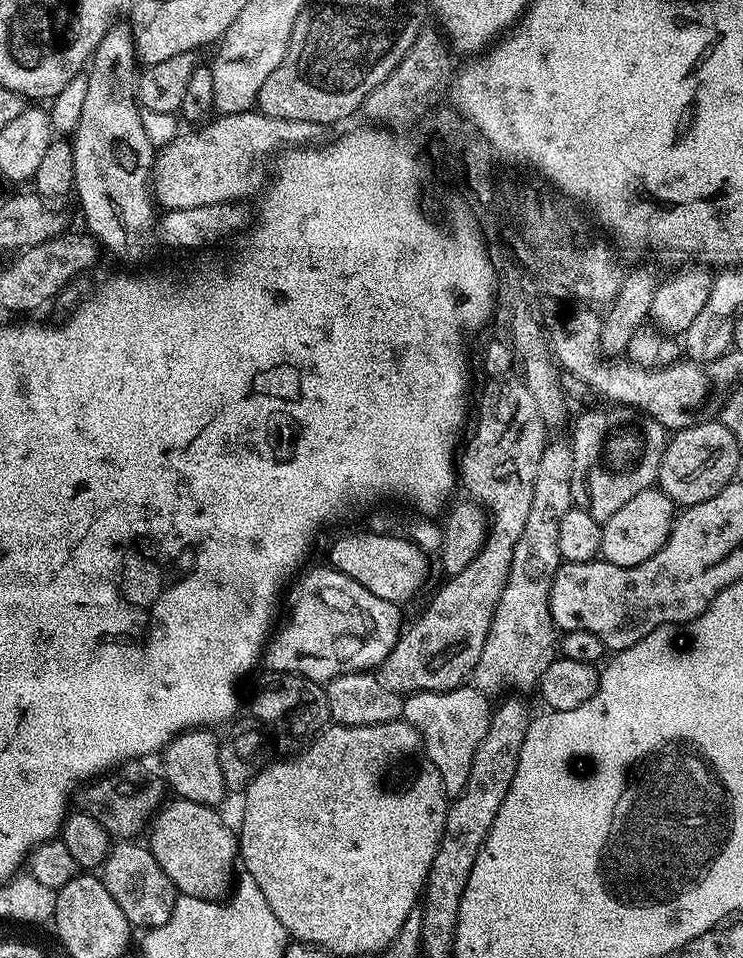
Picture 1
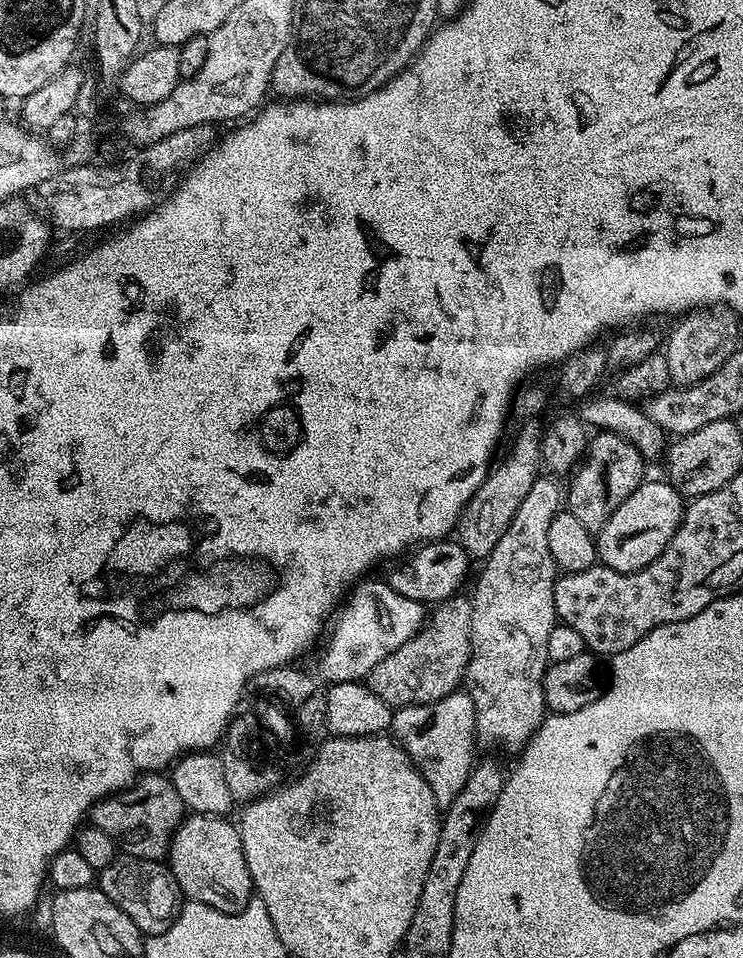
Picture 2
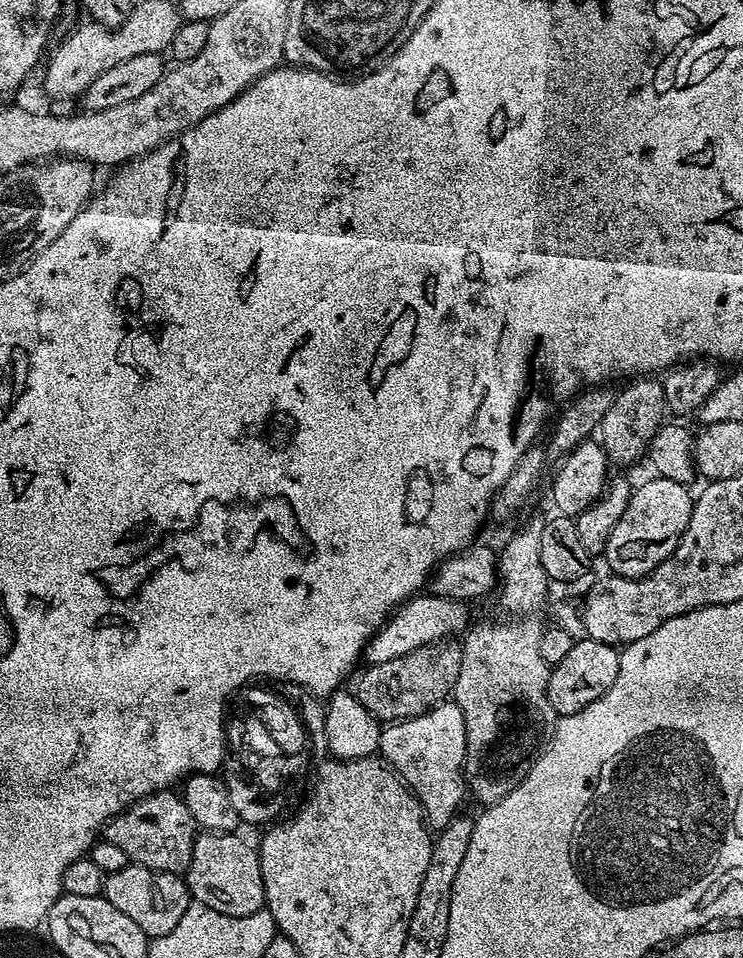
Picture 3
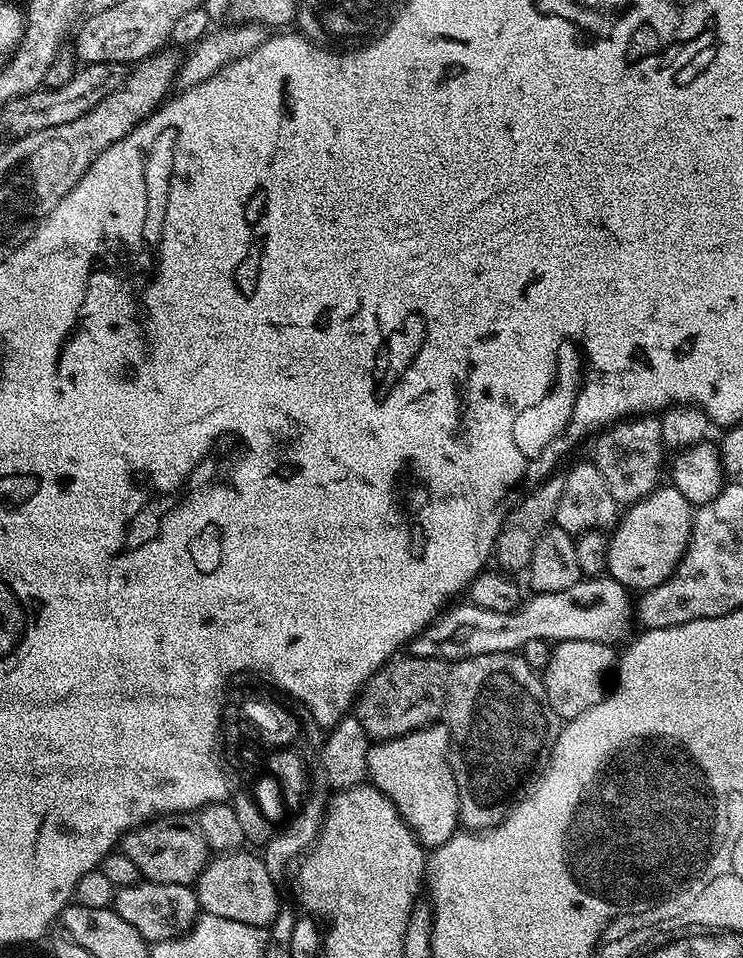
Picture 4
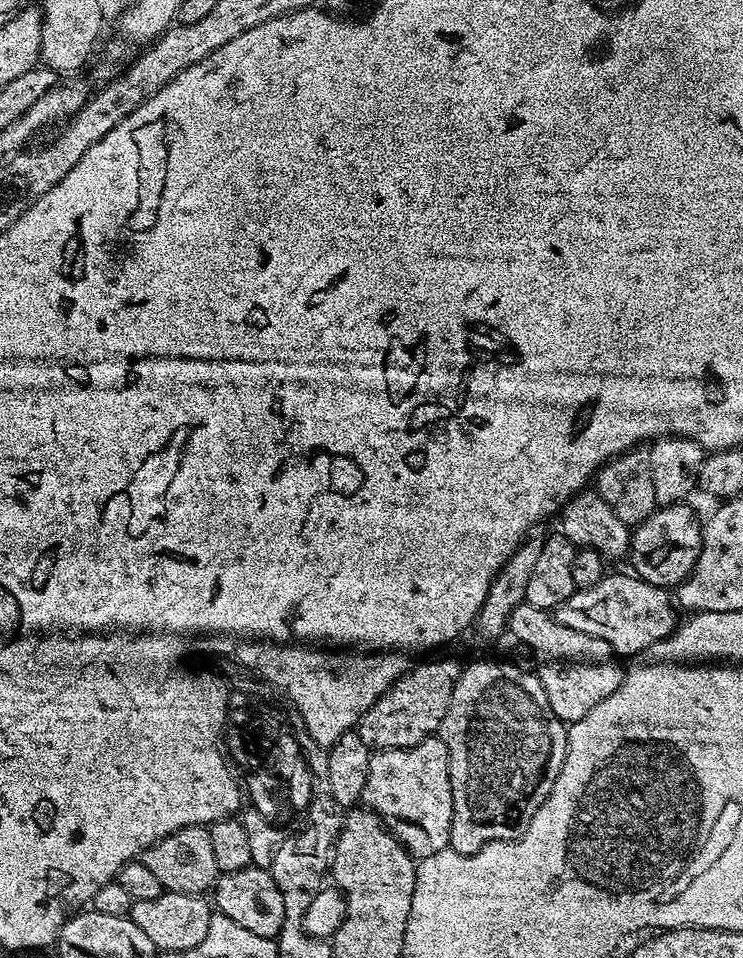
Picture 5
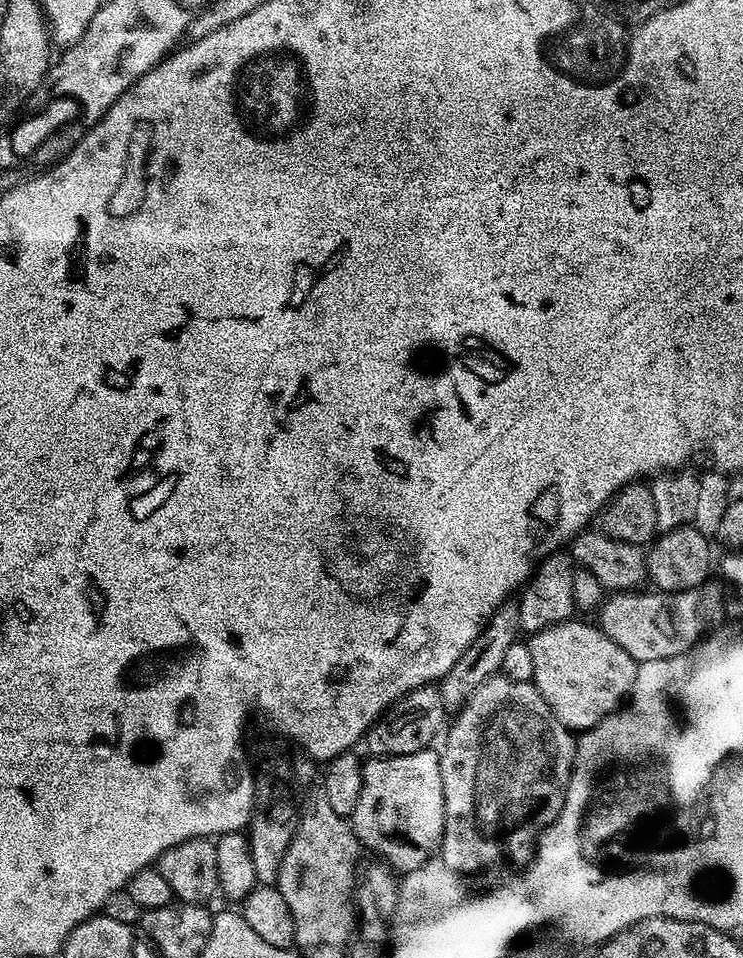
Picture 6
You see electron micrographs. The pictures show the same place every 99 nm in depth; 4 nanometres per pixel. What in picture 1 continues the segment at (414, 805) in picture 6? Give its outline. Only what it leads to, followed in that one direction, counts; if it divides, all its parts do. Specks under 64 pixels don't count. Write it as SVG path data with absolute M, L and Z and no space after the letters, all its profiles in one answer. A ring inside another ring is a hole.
M474 686L452 688L448 692L414 692L403 697L403 719L415 726L422 752L428 755L427 763L442 778L449 797L459 796L466 786L466 778L470 778L474 750L478 750L478 742L486 738L490 726L493 705L488 704L488 700L489 697Z

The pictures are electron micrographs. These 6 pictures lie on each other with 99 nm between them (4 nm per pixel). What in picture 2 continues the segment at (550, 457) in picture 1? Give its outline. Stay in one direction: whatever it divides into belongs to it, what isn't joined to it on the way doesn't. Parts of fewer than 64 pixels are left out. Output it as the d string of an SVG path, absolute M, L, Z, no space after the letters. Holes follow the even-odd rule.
M539 478L534 482L533 488L518 506L506 534L483 561L484 569L476 580L476 596L471 599L472 656L468 660L466 691L474 702L479 743L505 744L515 750L523 749L535 736L546 715L544 672L550 663L546 642L550 638L550 630L558 623L554 606L558 569L550 554L548 531L550 522L562 508L562 488L555 484L555 479L552 480Z

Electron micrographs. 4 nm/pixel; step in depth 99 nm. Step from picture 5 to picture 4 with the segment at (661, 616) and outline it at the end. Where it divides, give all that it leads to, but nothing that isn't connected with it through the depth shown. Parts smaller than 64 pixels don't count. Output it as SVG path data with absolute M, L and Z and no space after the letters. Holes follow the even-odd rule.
M607 574L582 578L570 590L558 590L557 592L537 592L529 595L521 603L519 608L512 612L499 612L493 608L485 608L480 602L463 602L464 604L453 603L445 607L435 621L426 625L408 645L406 652L409 656L418 658L443 658L448 662L465 660L478 654L490 652L515 652L521 651L523 644L531 640L602 640L613 642L628 628L628 623L634 620L634 600L631 600L629 589L619 584Z

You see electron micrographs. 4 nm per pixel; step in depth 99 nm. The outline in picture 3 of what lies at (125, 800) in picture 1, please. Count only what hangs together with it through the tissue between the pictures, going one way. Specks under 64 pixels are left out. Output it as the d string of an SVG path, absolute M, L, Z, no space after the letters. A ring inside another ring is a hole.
M172 790L151 792L150 795L137 800L136 803L129 806L129 808L125 808L123 812L119 812L116 816L113 816L104 825L102 829L103 839L114 842L114 846L122 849L126 853L126 858L133 864L146 866L155 872L187 873L198 829L194 818L190 815L190 810L186 810L186 802L183 795L176 793L175 796L174 793L175 791Z

